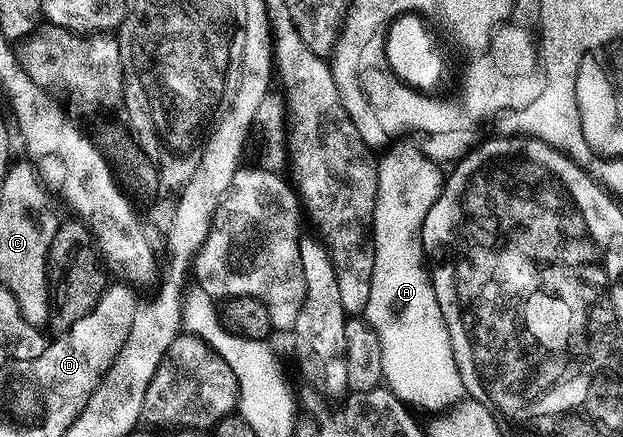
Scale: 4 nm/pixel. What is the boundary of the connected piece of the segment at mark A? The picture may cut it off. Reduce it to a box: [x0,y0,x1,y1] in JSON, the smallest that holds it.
[362,142,466,414]

